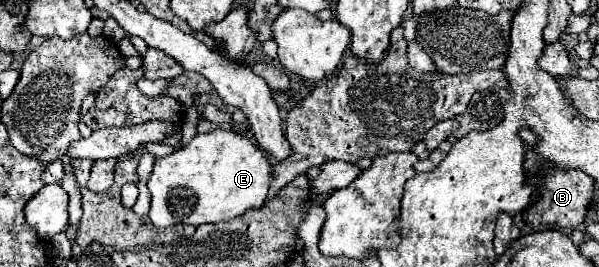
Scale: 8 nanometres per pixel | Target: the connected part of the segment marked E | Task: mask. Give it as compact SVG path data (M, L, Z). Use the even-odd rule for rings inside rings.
M216 128L208 134L196 134L184 148L154 160L154 172L148 176L152 194L148 216L158 228L232 220L250 208L260 208L268 196L270 182L272 164L268 154L234 130Z

